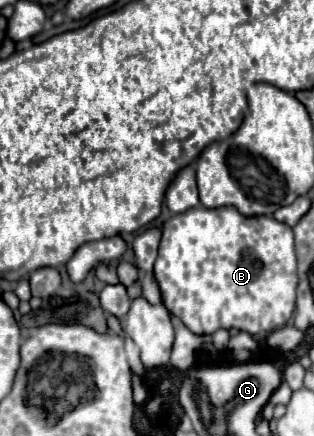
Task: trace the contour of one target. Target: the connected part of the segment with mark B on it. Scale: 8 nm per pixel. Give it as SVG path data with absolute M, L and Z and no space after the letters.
M196 206L164 222L158 258L154 262L154 278L162 294L162 304L172 316L180 318L190 332L214 334L218 328L238 328L266 336L282 328L294 312L298 276L292 228L272 216L244 216L232 206L212 210Z

